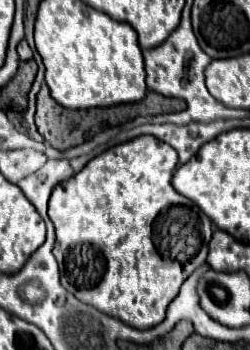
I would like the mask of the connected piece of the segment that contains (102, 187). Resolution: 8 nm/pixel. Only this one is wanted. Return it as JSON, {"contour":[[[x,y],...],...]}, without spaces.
{"contour":[[[143,135],[97,155],[67,183],[59,183],[49,199],[49,219],[57,235],[53,255],[59,263],[61,285],[79,301],[133,329],[159,325],[181,283],[207,259],[213,223],[187,197],[173,189],[171,177],[175,169],[177,155],[173,147],[151,135]]]}

